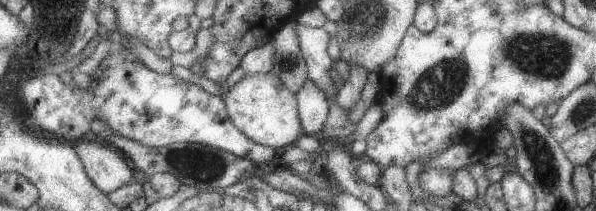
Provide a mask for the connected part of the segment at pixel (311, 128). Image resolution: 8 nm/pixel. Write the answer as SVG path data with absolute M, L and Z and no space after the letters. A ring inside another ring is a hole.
M309 80L298 92L303 126L309 134L319 134L325 130L332 104L327 92L321 90L315 80Z

